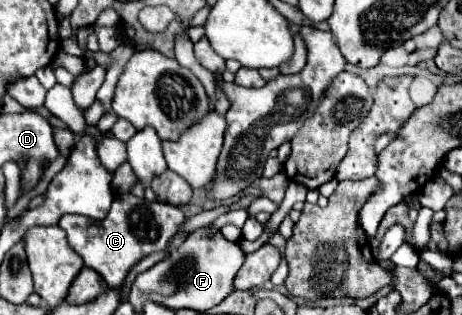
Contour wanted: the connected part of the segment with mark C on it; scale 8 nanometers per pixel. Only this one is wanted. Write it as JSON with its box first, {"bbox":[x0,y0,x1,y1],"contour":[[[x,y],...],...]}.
{"bbox":[59,193,185,289],"contour":[[[125,193],[113,199],[113,205],[103,221],[93,221],[85,215],[63,215],[59,219],[59,227],[67,231],[69,245],[83,257],[85,265],[95,269],[111,289],[119,289],[129,269],[149,253],[163,251],[183,221],[185,215],[175,205],[161,201],[151,203],[145,197]]]}

